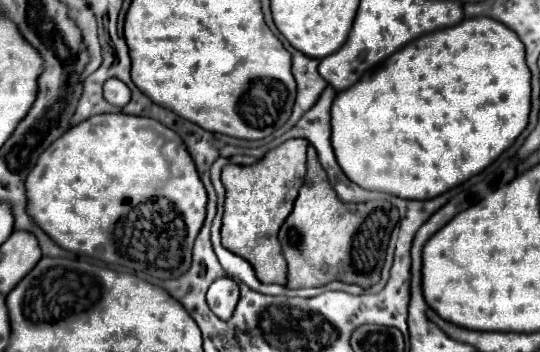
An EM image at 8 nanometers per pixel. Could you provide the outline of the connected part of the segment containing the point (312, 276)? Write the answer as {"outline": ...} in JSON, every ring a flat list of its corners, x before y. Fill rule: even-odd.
{"outline":[[308,146,308,172,294,210,280,228,282,254,288,262,288,288,324,286,332,280,368,288,380,280,384,256,392,230,400,216,398,208,386,200,346,204,332,188,318,156]]}

